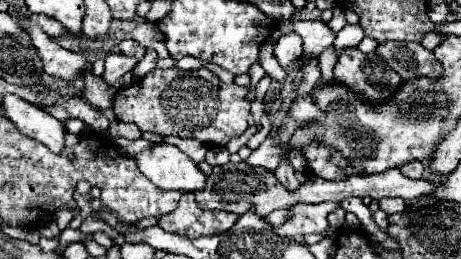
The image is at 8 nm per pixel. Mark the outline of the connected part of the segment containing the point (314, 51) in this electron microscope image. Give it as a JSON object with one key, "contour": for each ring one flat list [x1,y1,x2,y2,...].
{"contour":[[290,20,290,22,280,22,280,32,282,36,288,32,296,32,302,40,304,40,304,54,298,60,298,68,302,68,302,62,306,62,308,58,318,58,322,54,322,50,326,50,328,46,332,46,334,42,334,32,322,22,300,22,300,20]]}

